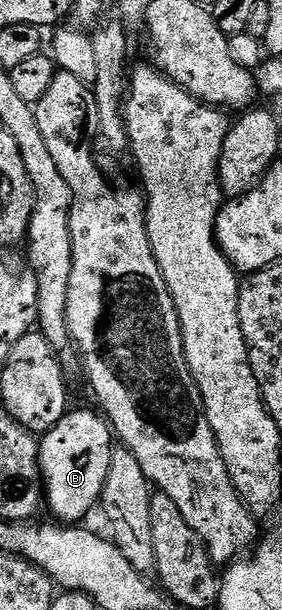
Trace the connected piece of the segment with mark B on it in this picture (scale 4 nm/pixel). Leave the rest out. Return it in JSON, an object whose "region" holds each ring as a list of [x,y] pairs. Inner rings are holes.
{"region":[[[70,409],[39,442],[43,498],[47,510],[61,524],[80,523],[80,518],[87,517],[89,509],[100,503],[103,484],[111,468],[115,435],[108,421],[93,410]]]}

